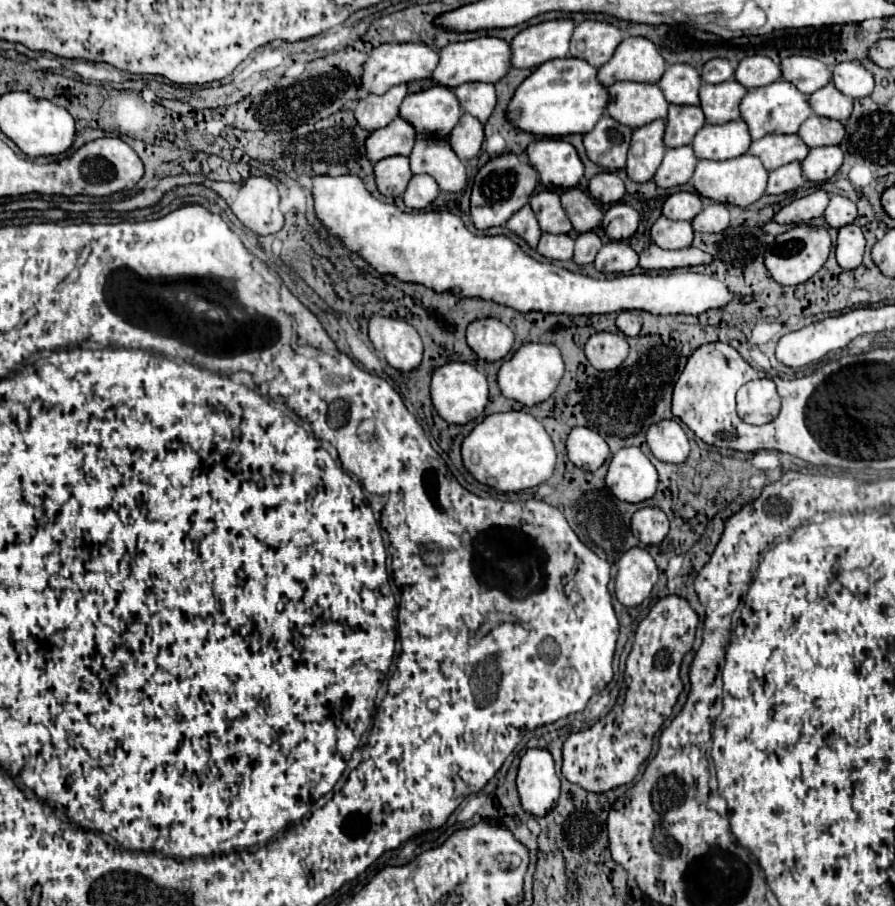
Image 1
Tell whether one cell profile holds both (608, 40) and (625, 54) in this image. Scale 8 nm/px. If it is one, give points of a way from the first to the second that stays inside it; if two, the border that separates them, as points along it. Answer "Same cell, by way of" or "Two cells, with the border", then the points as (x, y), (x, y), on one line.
Two cells, with the border (599, 68), (612, 59), (618, 45), (625, 39), (626, 35)

